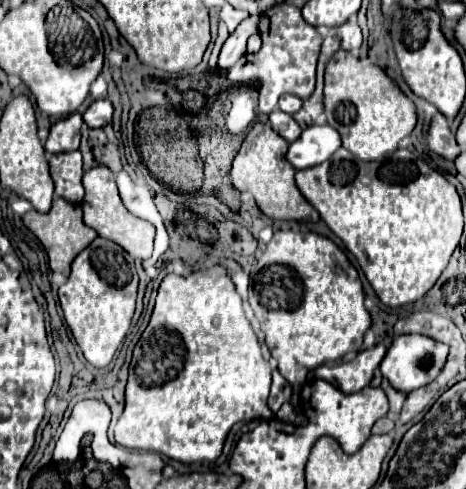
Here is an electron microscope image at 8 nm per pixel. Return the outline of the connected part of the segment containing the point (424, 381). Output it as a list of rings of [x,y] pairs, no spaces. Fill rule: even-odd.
[[[414,333],[398,335],[394,339],[392,347],[388,349],[386,357],[382,359],[380,371],[390,381],[390,385],[394,385],[394,389],[402,389],[402,393],[410,393],[410,391],[426,387],[430,381],[434,381],[440,375],[440,371],[444,369],[446,357],[448,357],[448,347],[444,343],[438,343],[426,335],[414,335]],[[426,355],[432,355],[432,365],[428,369],[422,369],[420,361]]]

